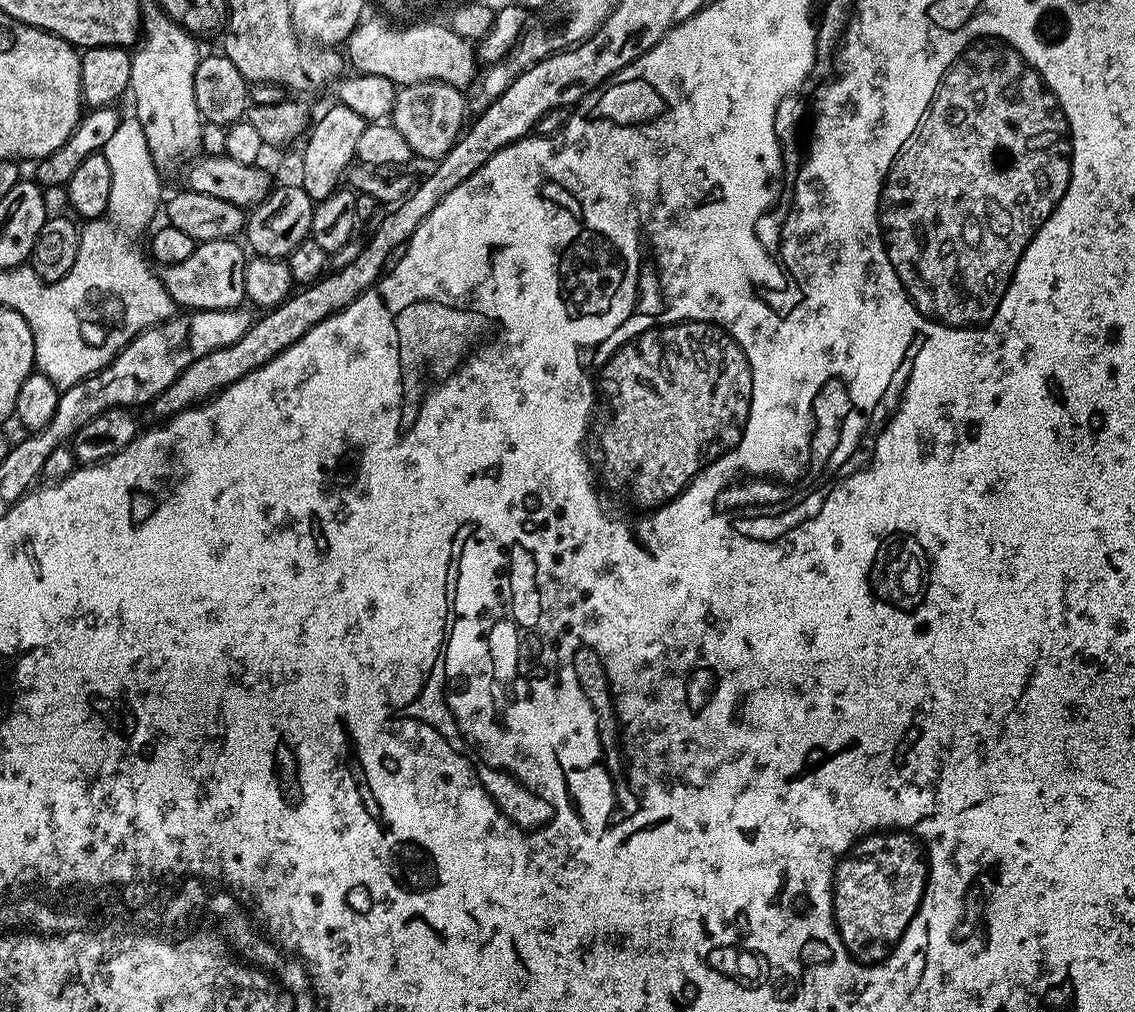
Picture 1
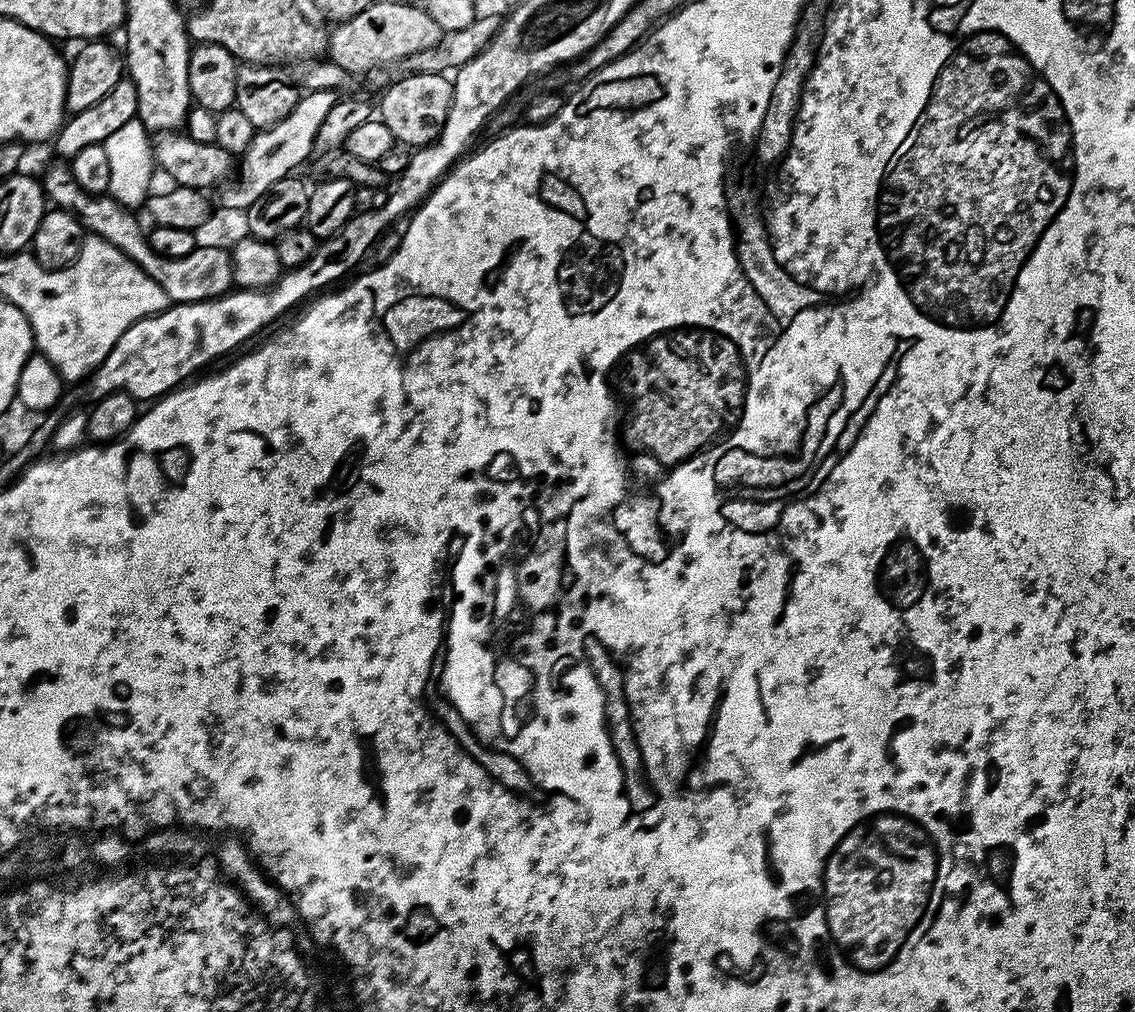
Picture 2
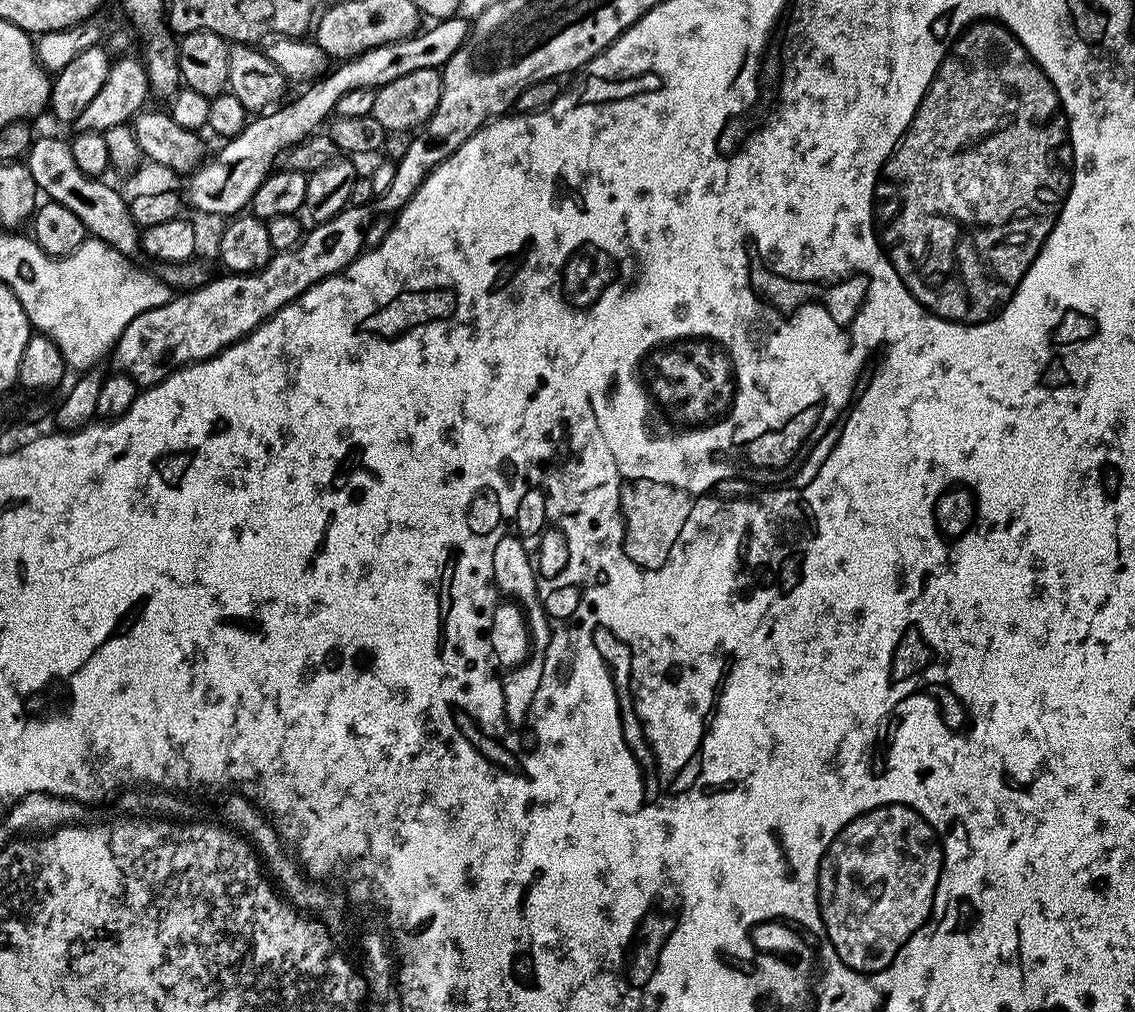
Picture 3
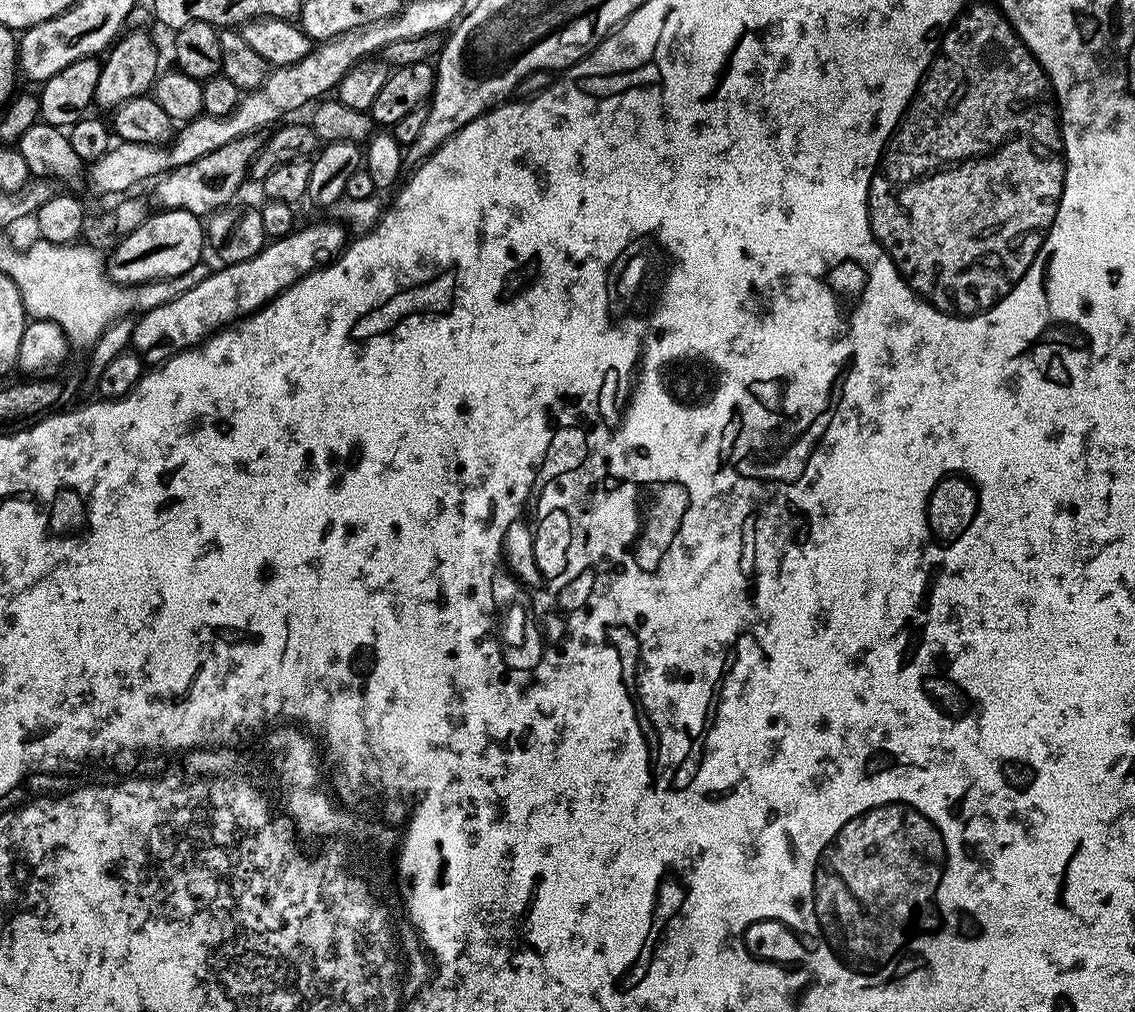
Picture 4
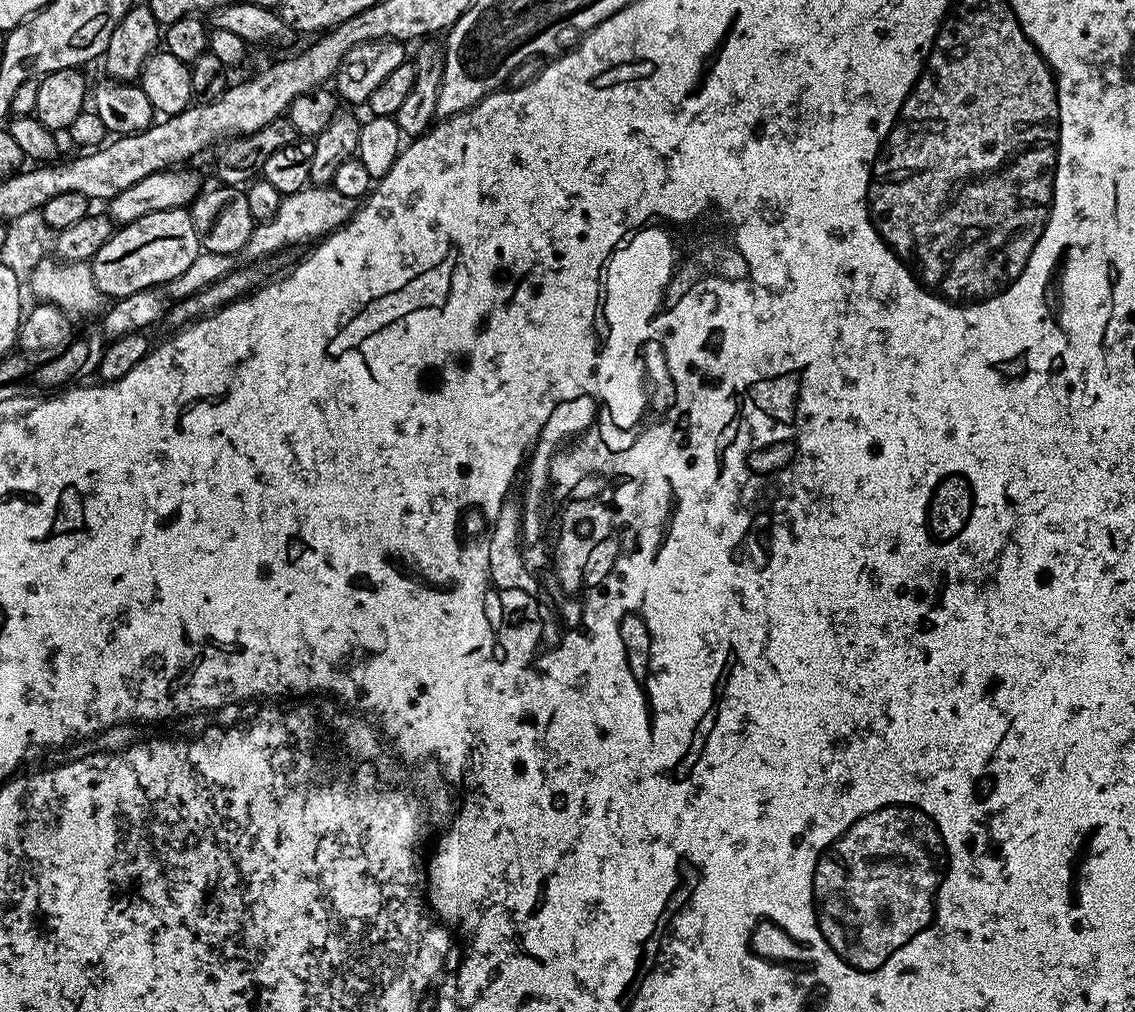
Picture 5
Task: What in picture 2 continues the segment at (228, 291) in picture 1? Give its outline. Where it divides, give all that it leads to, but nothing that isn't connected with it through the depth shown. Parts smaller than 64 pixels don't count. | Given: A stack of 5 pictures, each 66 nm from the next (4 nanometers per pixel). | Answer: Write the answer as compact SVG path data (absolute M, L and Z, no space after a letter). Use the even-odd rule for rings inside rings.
M64 162L56 163L60 164L46 169L44 176L42 175L45 197L55 207L73 212L91 235L101 236L106 242L122 250L122 254L130 257L146 275L154 278L154 282L158 282L158 286L162 286L171 303L202 302L215 296L222 296L233 287L232 253L227 247L202 246L190 250L190 254L182 258L166 258L152 248L149 237L136 221L135 211L113 200L111 195L93 194L82 190L82 186L74 178L71 167Z

